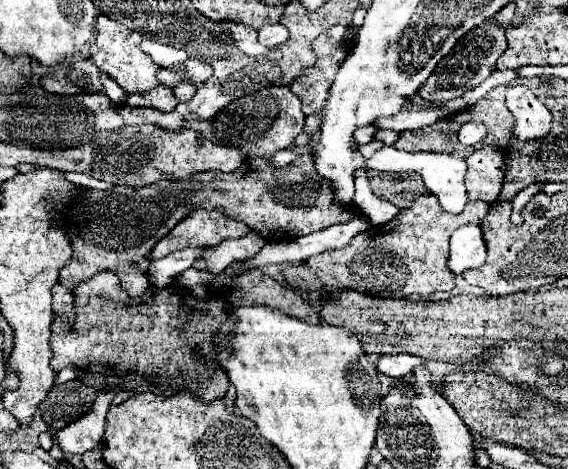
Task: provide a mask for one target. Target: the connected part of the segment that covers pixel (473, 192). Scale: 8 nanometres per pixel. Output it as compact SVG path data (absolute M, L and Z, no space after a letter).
M483 146L467 158L465 186L471 200L485 200L493 204L503 184L506 165L502 149Z

